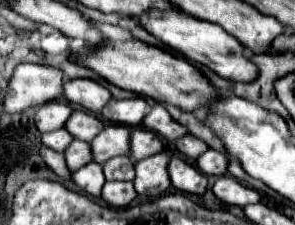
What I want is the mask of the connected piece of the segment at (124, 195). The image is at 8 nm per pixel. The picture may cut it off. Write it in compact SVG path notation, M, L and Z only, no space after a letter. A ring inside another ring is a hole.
M114 181L114 183L106 183L102 189L102 199L116 209L124 209L128 207L134 199L136 199L136 189L132 183L122 183L122 181Z

